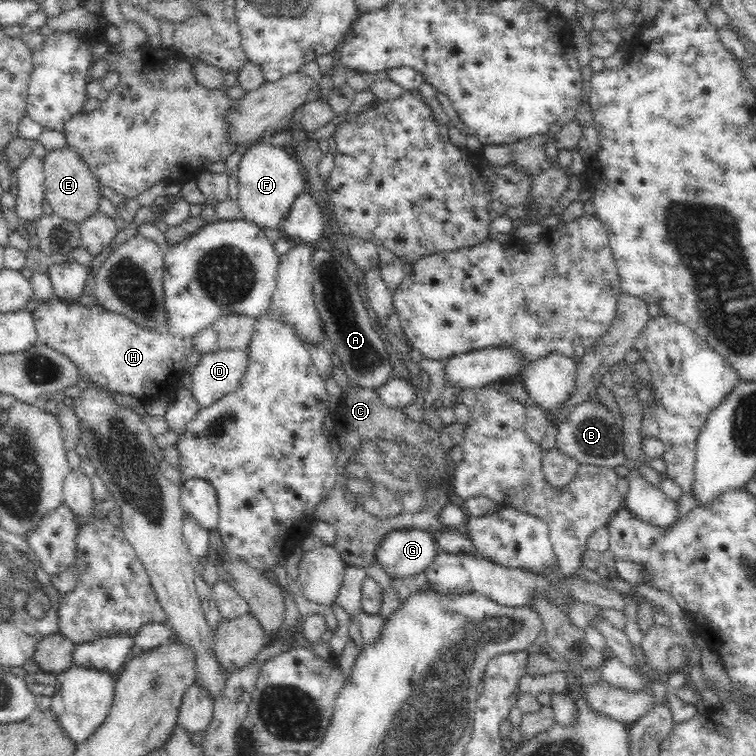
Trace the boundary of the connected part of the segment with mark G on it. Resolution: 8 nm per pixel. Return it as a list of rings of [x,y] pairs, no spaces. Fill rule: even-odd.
[[[405,527],[386,534],[374,556],[389,576],[408,576],[424,571],[434,562],[436,546],[430,531]]]

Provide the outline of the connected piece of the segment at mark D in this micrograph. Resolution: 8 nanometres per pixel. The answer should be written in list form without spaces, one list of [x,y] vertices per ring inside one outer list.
[[[246,346],[231,349],[216,349],[206,351],[192,370],[192,394],[195,394],[200,408],[208,406],[221,396],[234,392],[239,388],[240,382],[248,370],[250,362],[250,347]]]

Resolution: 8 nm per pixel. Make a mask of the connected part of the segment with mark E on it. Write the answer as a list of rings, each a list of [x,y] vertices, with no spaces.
[[[68,146],[62,150],[48,151],[42,158],[45,172],[45,202],[51,204],[53,212],[68,222],[80,223],[98,214],[101,194],[98,181],[89,166]]]

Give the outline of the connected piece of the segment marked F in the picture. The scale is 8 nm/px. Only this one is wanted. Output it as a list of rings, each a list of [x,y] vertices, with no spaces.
[[[256,141],[242,153],[236,175],[239,182],[240,214],[243,218],[262,230],[277,230],[282,233],[286,216],[306,186],[304,171],[293,153],[284,147]]]

